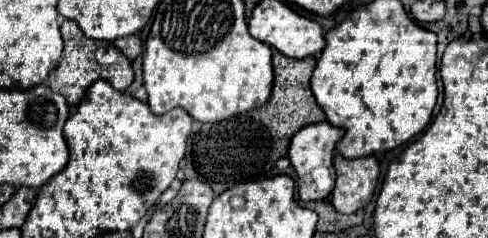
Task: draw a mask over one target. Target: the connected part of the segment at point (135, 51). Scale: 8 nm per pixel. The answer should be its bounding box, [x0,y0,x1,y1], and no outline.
[114,36,142,60]

